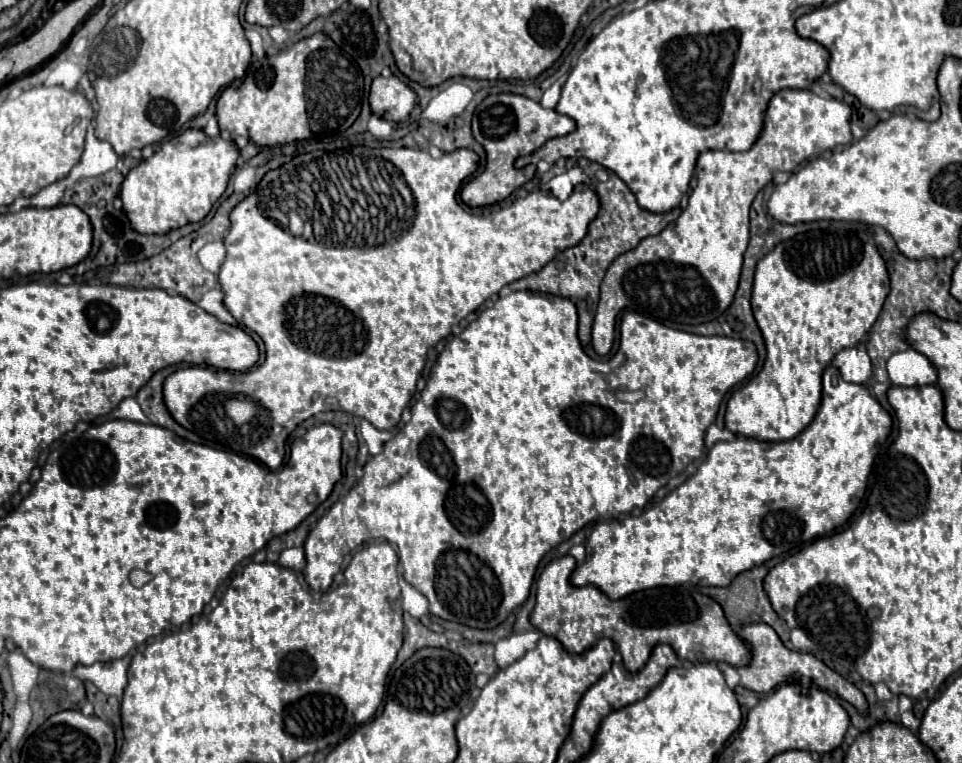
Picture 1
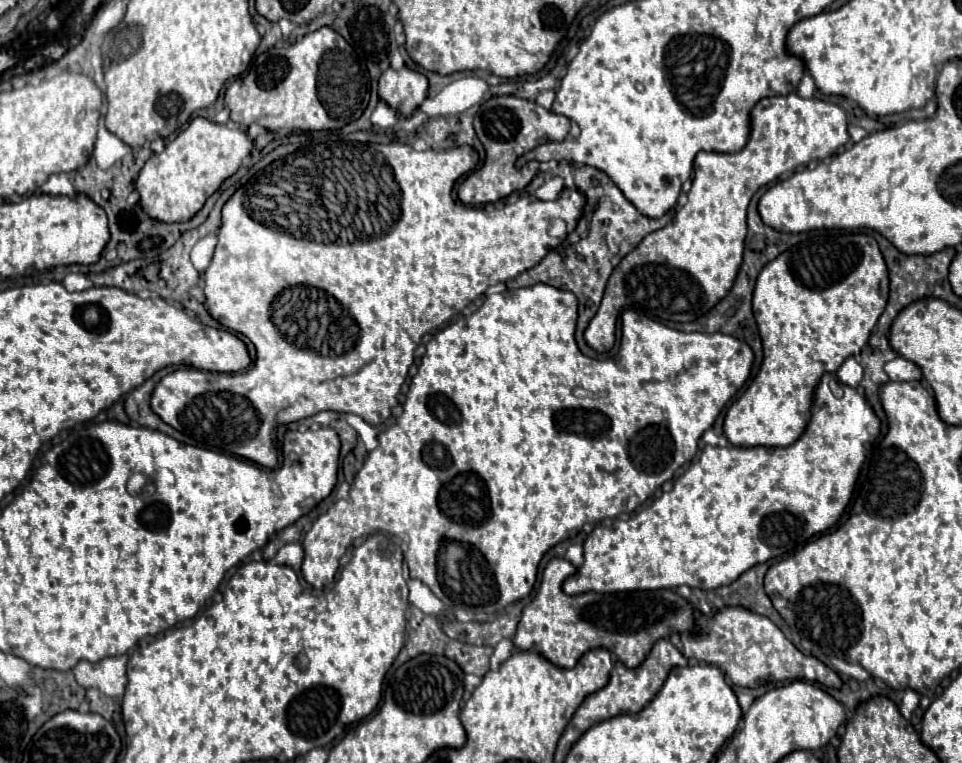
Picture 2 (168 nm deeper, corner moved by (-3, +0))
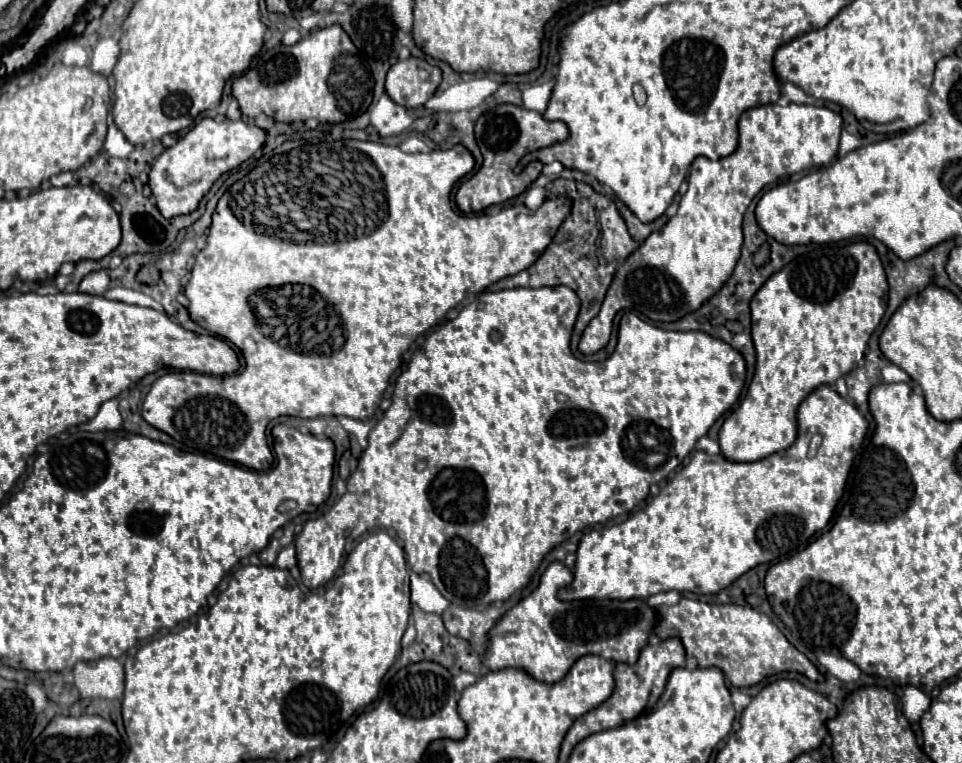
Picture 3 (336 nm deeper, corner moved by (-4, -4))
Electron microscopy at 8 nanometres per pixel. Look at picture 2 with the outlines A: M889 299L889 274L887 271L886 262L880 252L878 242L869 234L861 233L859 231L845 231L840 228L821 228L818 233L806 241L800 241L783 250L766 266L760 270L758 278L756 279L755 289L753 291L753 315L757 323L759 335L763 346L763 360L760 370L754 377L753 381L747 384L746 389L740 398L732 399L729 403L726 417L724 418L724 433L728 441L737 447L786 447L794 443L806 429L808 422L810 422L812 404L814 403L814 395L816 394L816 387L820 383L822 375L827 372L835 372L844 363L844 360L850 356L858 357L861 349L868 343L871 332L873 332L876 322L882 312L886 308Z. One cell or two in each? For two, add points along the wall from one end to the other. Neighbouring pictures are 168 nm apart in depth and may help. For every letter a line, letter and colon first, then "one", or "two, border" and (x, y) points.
A: one

